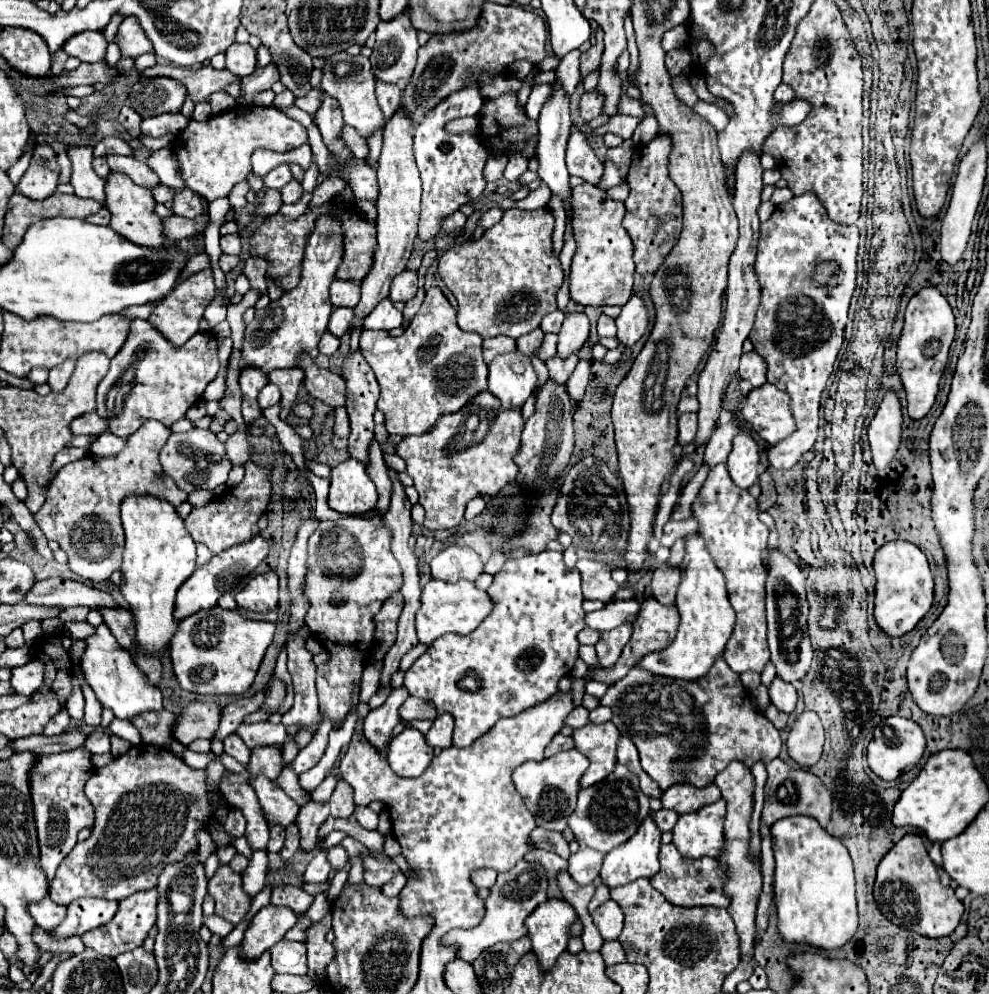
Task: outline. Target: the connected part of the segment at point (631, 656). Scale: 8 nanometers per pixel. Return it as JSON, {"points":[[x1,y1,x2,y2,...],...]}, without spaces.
{"points":[[647,597,641,603,641,611,633,623,633,635,629,639,629,643,623,647,621,657,617,659,617,663,609,669,603,669,599,675,595,675,595,681,605,681,605,683,615,683,619,677,623,677,635,663,639,657,651,653,651,651,659,651,663,649,667,643,671,643,671,639,675,639,677,633,677,625,679,625,679,611,675,605,663,605,659,603,655,597]]}

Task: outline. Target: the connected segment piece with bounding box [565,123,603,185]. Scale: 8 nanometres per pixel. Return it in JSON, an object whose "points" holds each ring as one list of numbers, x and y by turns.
{"points":[[575,123,571,125,571,135,565,153,567,153,567,169,571,171,571,175,577,175,593,185,599,183,599,175,603,173,603,163,595,157,589,145,589,135,583,133,581,127]]}

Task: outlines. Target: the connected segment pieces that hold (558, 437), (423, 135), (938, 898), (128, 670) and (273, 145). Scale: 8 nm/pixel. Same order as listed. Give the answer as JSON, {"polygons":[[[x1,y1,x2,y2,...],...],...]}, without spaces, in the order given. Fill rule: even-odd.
{"polygons":[[[547,379,547,383,535,391,535,413,525,421,523,435,521,435,521,449,515,455,515,463,519,465,517,481,529,483,533,487,533,491,537,493,537,497,539,497,533,503,529,527,521,537,521,539,527,541,527,545,523,545,523,547,529,549,531,553,545,551,545,545,551,539,557,539,557,535,559,535,555,531,555,527,551,527,549,515,551,515,555,499,557,499,553,479,567,467,567,463,571,459,571,453,573,453,571,409,573,409,573,403,569,399,567,387,557,385,553,379]],[[471,77,467,83,453,91,449,97,441,99,433,109,423,115,423,121,415,127,415,159,423,181,423,201,421,201,421,221,419,221,419,237,423,241,433,239,439,233,439,221,457,211,459,205,471,203,481,197,487,181,483,179,483,167,489,157,487,147,481,147,481,139,477,133,459,133,449,135,443,125,455,117,477,115,483,105,483,97,479,93,477,81]],[[905,835,879,863,875,879,875,901,881,913,901,929,919,933,923,937,939,939,951,935,961,921,963,903,955,897,953,889,943,887,935,863,929,859,921,837]],[[101,623,97,627,97,633,85,641,87,641,87,649,79,663,83,667,89,687,95,691,95,695,103,707,109,707,115,713,115,717,127,719,127,721,139,717,145,711,163,709,161,691,145,681,145,675,135,667,131,653,121,649,121,645,115,641,115,637,111,635,111,631,105,623]],[[233,107,233,111,221,113,207,121,195,121,185,129,185,139,177,137,173,151,179,163,179,177,185,187,207,197,207,201,215,201,219,197,227,197,235,183,245,181,251,173,251,155,255,149,269,151,291,151,307,141,307,129,287,117,283,111,275,107]]]}

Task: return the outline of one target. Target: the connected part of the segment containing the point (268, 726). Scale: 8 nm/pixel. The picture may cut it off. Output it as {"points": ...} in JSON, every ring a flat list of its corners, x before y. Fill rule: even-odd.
{"points":[[269,721,263,723,253,723,253,725,239,725,237,735,245,741,245,745,249,749,257,749,257,747,281,747,287,739,287,731,285,727,273,725]]}

